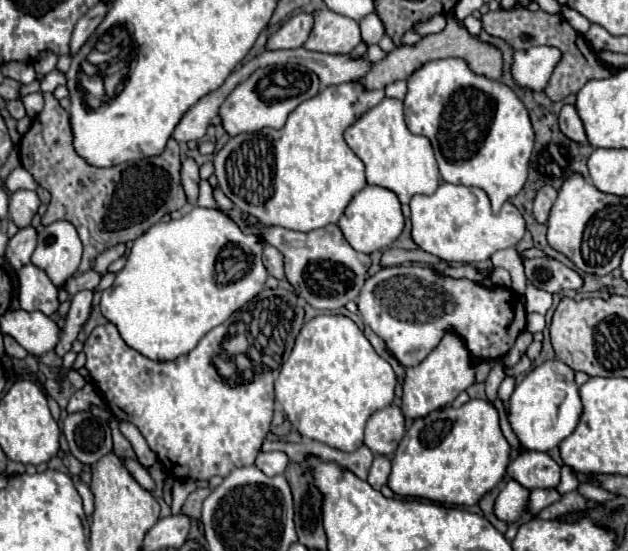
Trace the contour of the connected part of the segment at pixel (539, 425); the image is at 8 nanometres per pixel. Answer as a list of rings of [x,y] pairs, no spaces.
[[[547,360],[533,368],[511,394],[509,422],[523,448],[547,452],[559,446],[561,440],[565,440],[575,430],[581,412],[583,404],[575,384],[575,372],[561,360]]]

